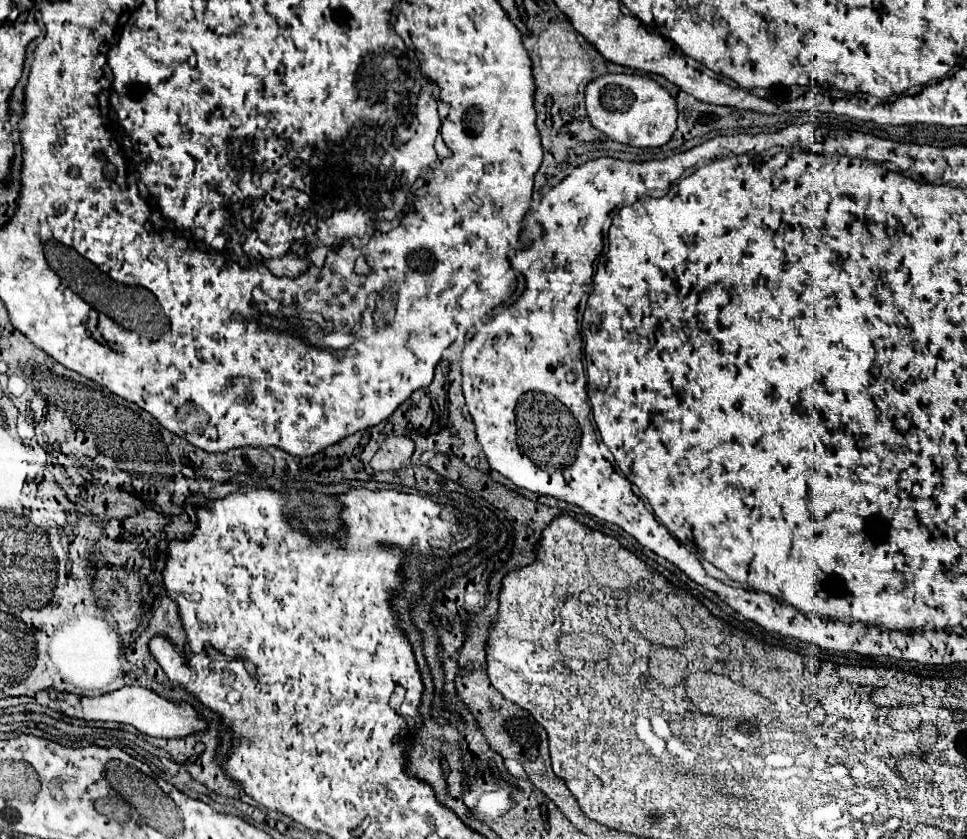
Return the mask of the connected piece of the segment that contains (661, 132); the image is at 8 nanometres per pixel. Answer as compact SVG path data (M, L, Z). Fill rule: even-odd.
M605 74L585 88L585 106L591 124L615 142L655 148L671 140L677 128L677 104L655 80L639 74Z

